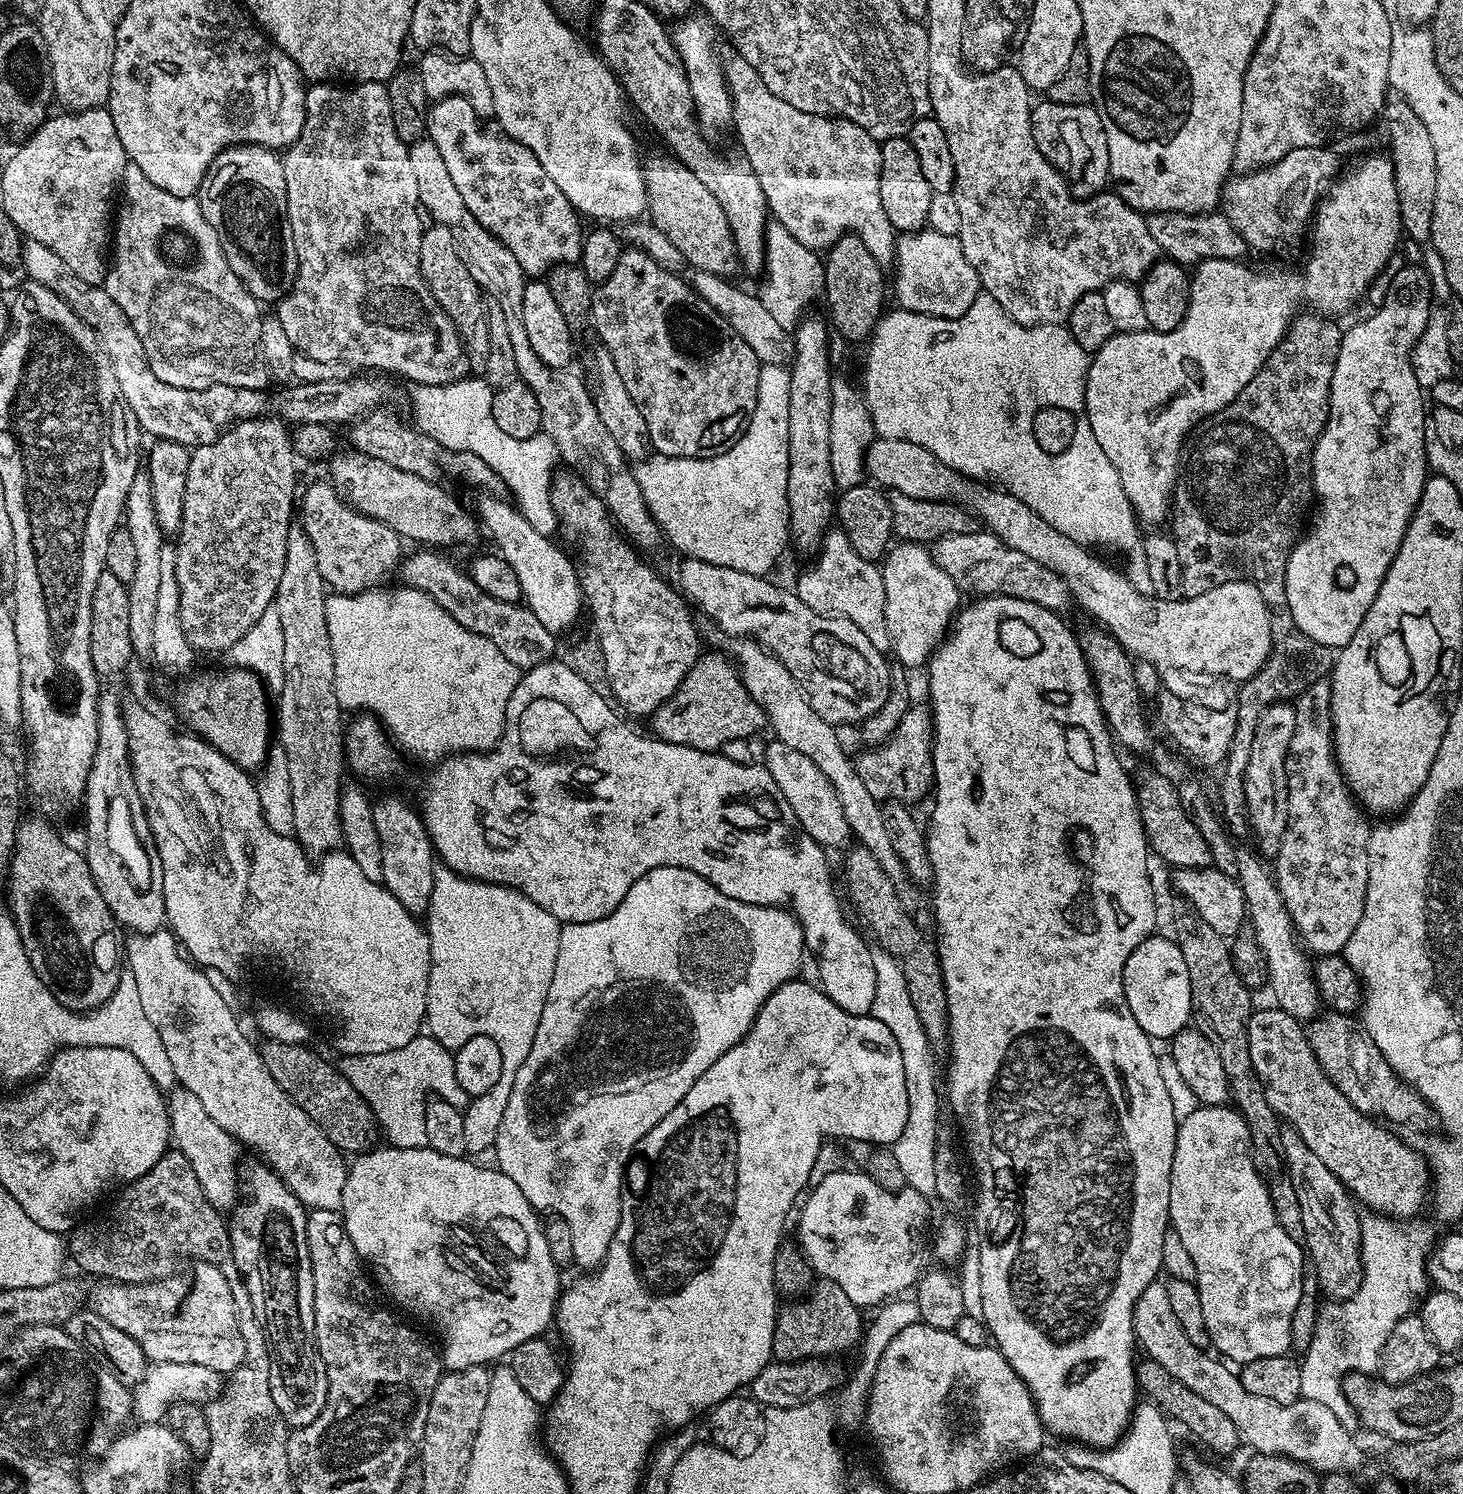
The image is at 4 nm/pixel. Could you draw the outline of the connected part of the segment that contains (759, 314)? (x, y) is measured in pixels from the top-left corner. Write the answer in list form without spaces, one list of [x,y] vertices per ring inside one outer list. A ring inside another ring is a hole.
[[[693,271],[691,275],[690,283],[695,292],[706,302],[710,302],[710,306],[714,306],[714,310],[718,310],[722,318],[726,318],[738,338],[742,338],[742,342],[746,342],[746,346],[754,350],[761,364],[787,365],[791,361],[794,355],[793,337],[786,330],[782,330],[782,326],[778,326],[778,321],[766,310],[766,306],[762,306],[759,295],[752,293],[751,296],[750,293],[743,292],[738,285],[731,284],[731,279],[723,276],[698,271]]]

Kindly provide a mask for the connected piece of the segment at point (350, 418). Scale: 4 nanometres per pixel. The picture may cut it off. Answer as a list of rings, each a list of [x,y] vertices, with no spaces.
[[[25,239],[23,241],[22,268],[28,271],[27,279],[31,283],[41,284],[54,290],[54,294],[58,294],[58,298],[62,298],[70,306],[70,310],[74,310],[74,314],[78,314],[78,318],[82,318],[82,322],[86,322],[86,326],[90,326],[96,331],[106,350],[106,358],[110,358],[110,366],[114,366],[114,378],[118,378],[118,390],[122,390],[122,398],[127,411],[136,419],[137,425],[141,429],[144,427],[156,440],[178,442],[185,444],[191,450],[214,442],[236,421],[258,420],[261,416],[269,415],[270,409],[279,419],[292,426],[302,424],[327,424],[329,426],[345,424],[348,426],[361,419],[365,414],[381,407],[380,399],[384,396],[383,390],[374,381],[367,380],[364,377],[367,375],[364,374],[356,374],[353,380],[337,378],[335,380],[319,380],[309,384],[296,382],[291,386],[281,387],[284,389],[277,396],[270,397],[269,400],[267,396],[269,393],[258,388],[210,386],[206,390],[182,390],[182,386],[170,386],[167,382],[162,382],[162,378],[157,378],[154,370],[150,370],[146,350],[142,346],[138,334],[134,334],[134,326],[130,326],[126,314],[122,314],[122,306],[118,306],[118,302],[114,302],[114,298],[110,298],[108,291],[101,285],[82,282],[82,278],[78,278],[78,274],[74,274],[74,270],[70,270],[70,266],[66,266],[66,262],[62,262],[62,258],[58,258],[58,254],[54,254],[54,250],[50,250],[50,246],[42,246],[42,242],[37,240]]]

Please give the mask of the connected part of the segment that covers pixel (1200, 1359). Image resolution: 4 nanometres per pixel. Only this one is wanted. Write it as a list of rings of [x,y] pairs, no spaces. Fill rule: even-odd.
[[[1157,1282],[1146,1286],[1146,1290],[1142,1290],[1142,1294],[1134,1306],[1134,1328],[1142,1352],[1144,1348],[1143,1355],[1147,1359],[1158,1362],[1158,1366],[1162,1366],[1162,1370],[1166,1370],[1166,1374],[1178,1378],[1178,1382],[1182,1382],[1182,1386],[1190,1386],[1190,1390],[1194,1390],[1194,1394],[1199,1394],[1202,1398],[1206,1398],[1206,1402],[1218,1406],[1218,1410],[1222,1410],[1222,1414],[1226,1414],[1230,1418],[1230,1422],[1234,1422],[1234,1426],[1240,1431],[1241,1441],[1245,1445],[1249,1444],[1253,1453],[1262,1456],[1285,1456],[1316,1469],[1320,1474],[1351,1473],[1352,1468],[1358,1467],[1363,1462],[1364,1456],[1360,1453],[1355,1438],[1340,1425],[1341,1417],[1332,1408],[1322,1406],[1322,1402],[1310,1402],[1303,1398],[1295,1400],[1292,1404],[1279,1404],[1270,1402],[1270,1398],[1258,1398],[1258,1394],[1250,1394],[1250,1390],[1246,1390],[1246,1386],[1242,1386],[1239,1375],[1223,1359],[1217,1358],[1215,1355],[1207,1356],[1209,1353],[1205,1349],[1196,1348],[1194,1342],[1190,1342],[1190,1338],[1186,1338],[1186,1332],[1179,1325],[1178,1318],[1174,1318],[1174,1310],[1170,1307],[1167,1283]]]

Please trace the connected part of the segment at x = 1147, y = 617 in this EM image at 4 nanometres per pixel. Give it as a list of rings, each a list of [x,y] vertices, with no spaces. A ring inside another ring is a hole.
[[[873,439],[864,458],[865,473],[879,487],[892,492],[901,492],[910,498],[919,500],[943,500],[959,504],[967,508],[977,521],[980,520],[987,531],[993,532],[1003,544],[1014,550],[1022,550],[1026,558],[1038,562],[1042,568],[1055,572],[1071,593],[1090,615],[1101,620],[1103,627],[1113,638],[1124,647],[1124,651],[1133,657],[1145,660],[1156,668],[1177,668],[1180,672],[1201,672],[1207,678],[1223,678],[1243,682],[1250,679],[1266,662],[1272,649],[1272,631],[1270,630],[1270,614],[1266,610],[1266,602],[1262,602],[1262,594],[1258,594],[1258,586],[1248,580],[1227,580],[1225,584],[1214,586],[1214,590],[1206,590],[1197,596],[1189,596],[1176,601],[1158,600],[1151,596],[1143,596],[1135,584],[1128,579],[1123,571],[1118,572],[1108,564],[1103,564],[1085,545],[1077,540],[1066,538],[1050,522],[1038,518],[1026,502],[1014,498],[1010,493],[984,482],[977,482],[962,475],[956,469],[946,466],[930,450],[922,446],[914,446],[914,442],[898,439]]]

